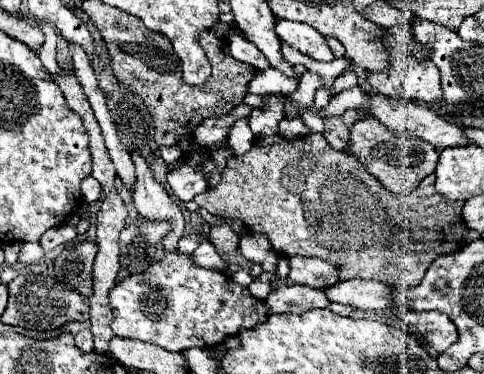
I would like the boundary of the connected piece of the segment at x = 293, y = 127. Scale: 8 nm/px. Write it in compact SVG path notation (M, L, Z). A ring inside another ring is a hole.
M296 117L296 119L282 119L278 133L280 133L282 137L286 137L286 139L298 139L298 137L308 135L308 129L306 129L306 125L300 121L300 117Z

